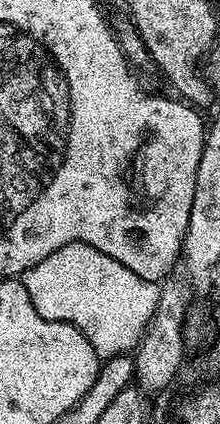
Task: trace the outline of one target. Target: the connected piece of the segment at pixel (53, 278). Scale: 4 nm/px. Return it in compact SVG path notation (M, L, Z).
M70 242L65 244L65 248L57 248L53 256L45 256L41 264L26 270L21 275L21 281L25 292L29 292L33 308L37 308L40 316L45 320L73 324L85 335L89 344L93 344L103 360L118 354L131 354L138 347L159 299L158 281L137 276L127 262L113 260L113 256L105 256L105 252L84 242Z

